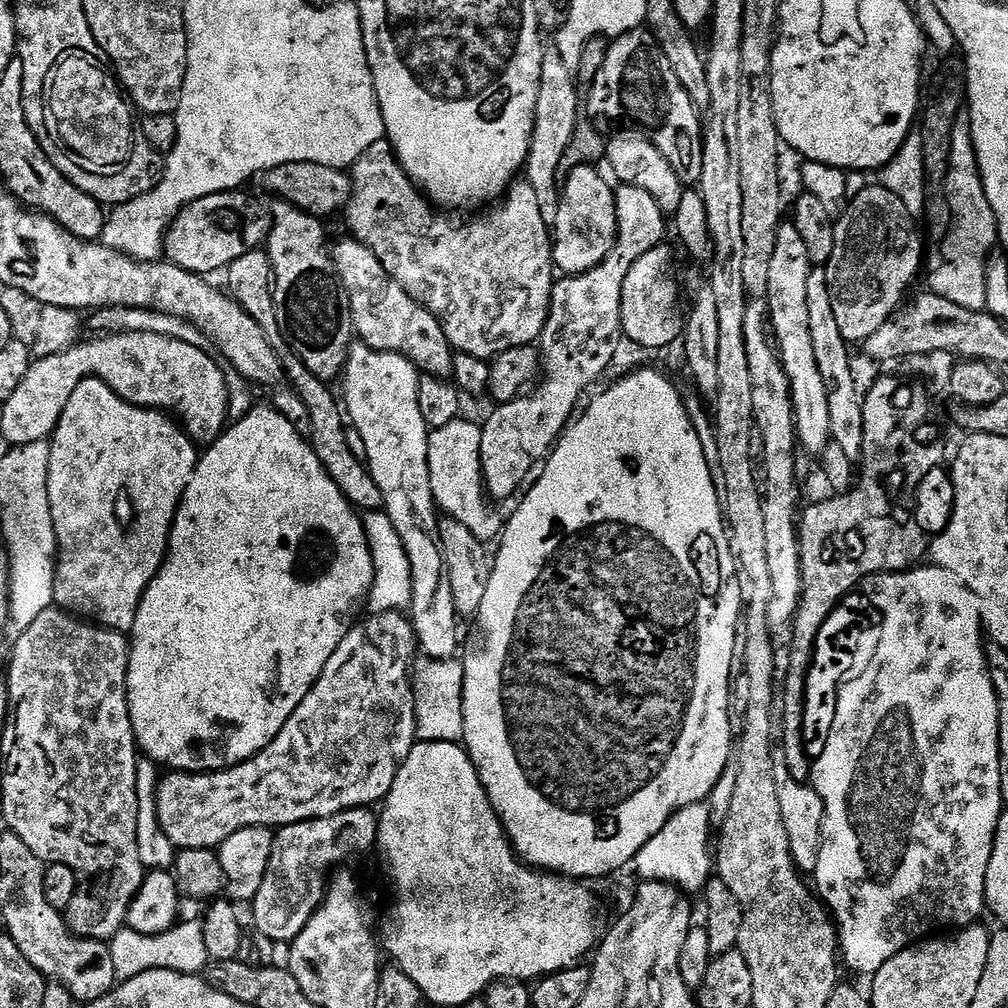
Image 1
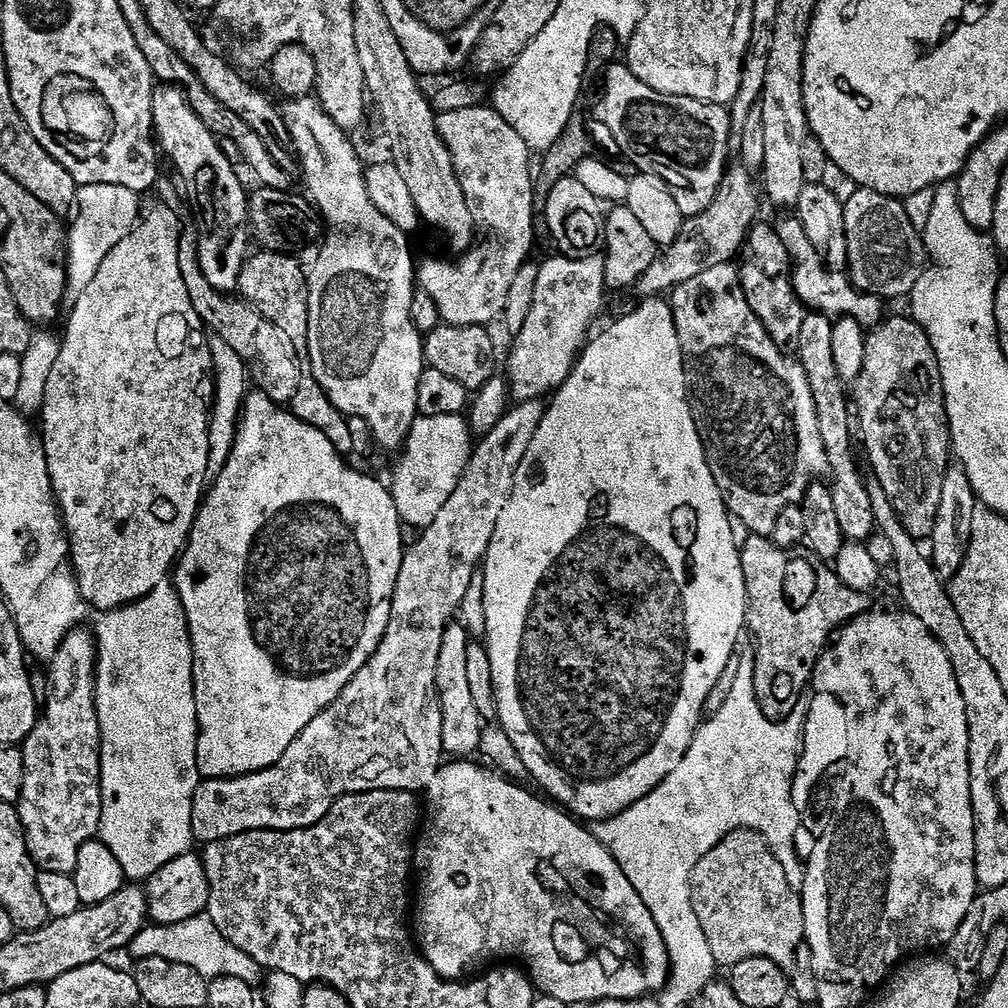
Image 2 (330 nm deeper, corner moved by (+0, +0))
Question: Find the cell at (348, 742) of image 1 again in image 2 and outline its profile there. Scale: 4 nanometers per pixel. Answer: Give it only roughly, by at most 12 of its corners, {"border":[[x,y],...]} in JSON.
{"border":[[536,432],[479,437],[386,634],[274,766],[200,783],[193,841],[289,832],[445,755],[442,634]]}

